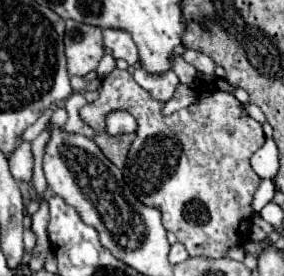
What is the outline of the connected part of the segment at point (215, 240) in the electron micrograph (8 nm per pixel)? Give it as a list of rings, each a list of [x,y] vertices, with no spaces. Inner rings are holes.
[[[113,69],[113,71],[101,81],[99,97],[97,97],[91,105],[85,105],[85,107],[81,109],[83,121],[89,123],[91,127],[95,127],[95,123],[103,123],[103,115],[105,115],[103,103],[111,103],[109,109],[105,107],[105,111],[127,109],[127,111],[131,111],[131,115],[137,119],[137,125],[139,125],[139,127],[137,127],[137,137],[135,137],[135,141],[131,143],[129,161],[125,163],[125,169],[123,169],[125,183],[129,185],[129,189],[133,191],[133,195],[135,195],[143,205],[155,207],[155,209],[161,211],[161,215],[163,215],[163,227],[165,227],[167,231],[175,233],[175,237],[179,239],[179,243],[183,243],[183,245],[187,247],[187,253],[189,253],[191,257],[199,257],[199,255],[201,255],[201,257],[225,257],[225,253],[227,253],[229,249],[239,247],[239,245],[243,245],[243,243],[247,241],[247,237],[249,237],[249,221],[251,221],[251,217],[253,217],[253,195],[255,195],[255,191],[259,189],[259,183],[261,183],[261,179],[259,179],[257,173],[253,171],[249,159],[251,159],[251,155],[265,143],[265,135],[263,135],[261,123],[257,123],[255,119],[249,117],[249,113],[245,111],[243,103],[239,103],[231,93],[225,93],[225,91],[219,91],[219,89],[209,89],[209,91],[205,91],[205,93],[199,95],[199,101],[197,101],[197,103],[189,105],[187,109],[183,109],[183,111],[179,111],[179,113],[173,113],[173,115],[169,115],[169,117],[163,117],[163,115],[161,115],[161,103],[155,101],[155,99],[151,99],[151,95],[149,95],[145,89],[141,89],[141,87],[135,83],[135,79],[133,79],[127,71],[121,71],[121,69]]]

